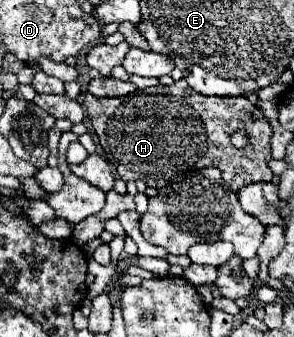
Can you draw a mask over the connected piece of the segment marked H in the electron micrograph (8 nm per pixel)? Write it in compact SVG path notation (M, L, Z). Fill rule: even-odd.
M180 79L180 81L174 81L170 87L156 85L148 89L138 89L128 97L110 99L110 97L94 97L86 93L82 105L84 105L86 117L90 119L98 135L98 143L102 145L106 159L118 169L124 181L142 179L146 185L160 189L176 173L182 173L188 169L204 169L204 167L218 167L222 171L224 181L234 191L238 191L248 183L272 181L272 171L268 167L272 127L264 119L262 109L258 105L252 105L244 97L206 97L196 93L184 79ZM236 131L244 131L248 135L250 143L244 149L236 149L230 143L230 135Z

